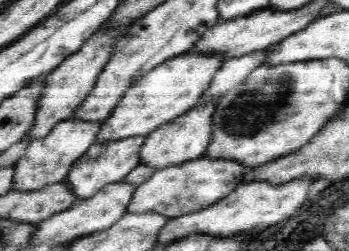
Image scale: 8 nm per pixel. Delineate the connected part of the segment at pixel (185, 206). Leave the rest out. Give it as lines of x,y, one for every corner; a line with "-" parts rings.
203,157
157,170
147,181
136,186
125,212
153,212
176,218
199,211
229,195
240,184
243,168
245,166
233,160

